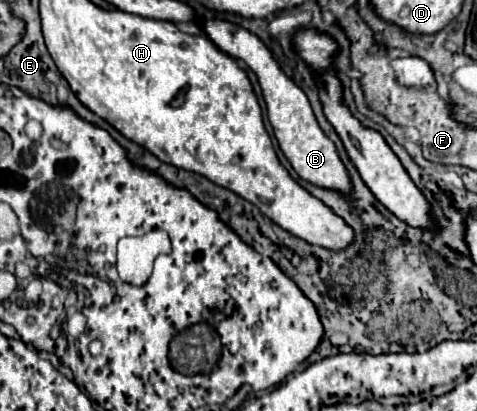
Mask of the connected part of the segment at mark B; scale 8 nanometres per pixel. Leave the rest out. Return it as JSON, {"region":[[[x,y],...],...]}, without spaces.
{"region":[[[206,20],[202,24],[202,30],[222,52],[230,54],[232,58],[242,60],[248,68],[252,68],[256,72],[260,86],[262,86],[264,100],[266,100],[268,120],[272,124],[274,136],[280,144],[280,150],[290,160],[292,168],[296,170],[296,174],[314,186],[336,190],[342,196],[350,198],[352,180],[350,180],[348,170],[336,152],[336,146],[326,138],[326,134],[318,126],[306,94],[280,70],[278,62],[272,58],[272,54],[262,44],[262,40],[258,36],[254,36],[252,32],[248,32],[240,26],[234,26],[230,22],[224,22],[224,20]]]}

